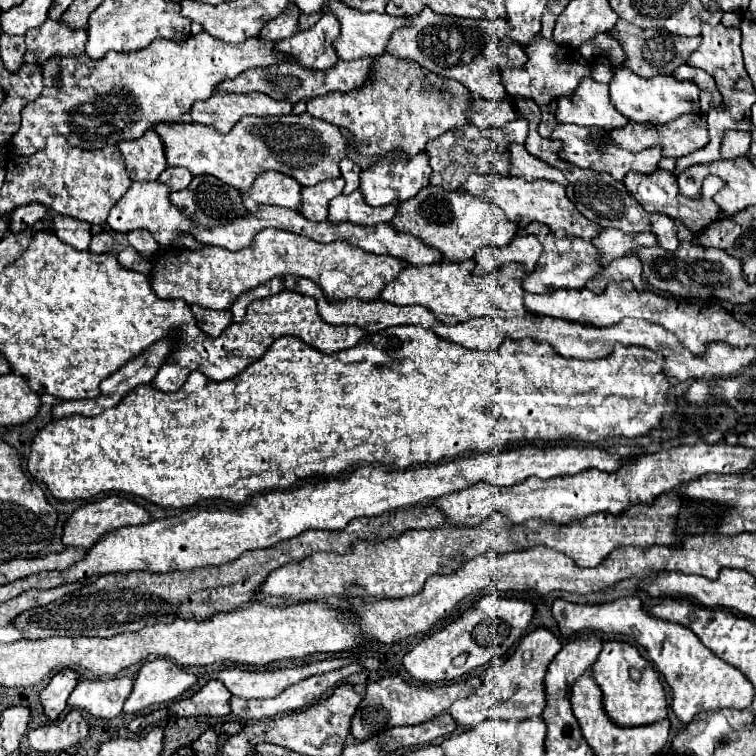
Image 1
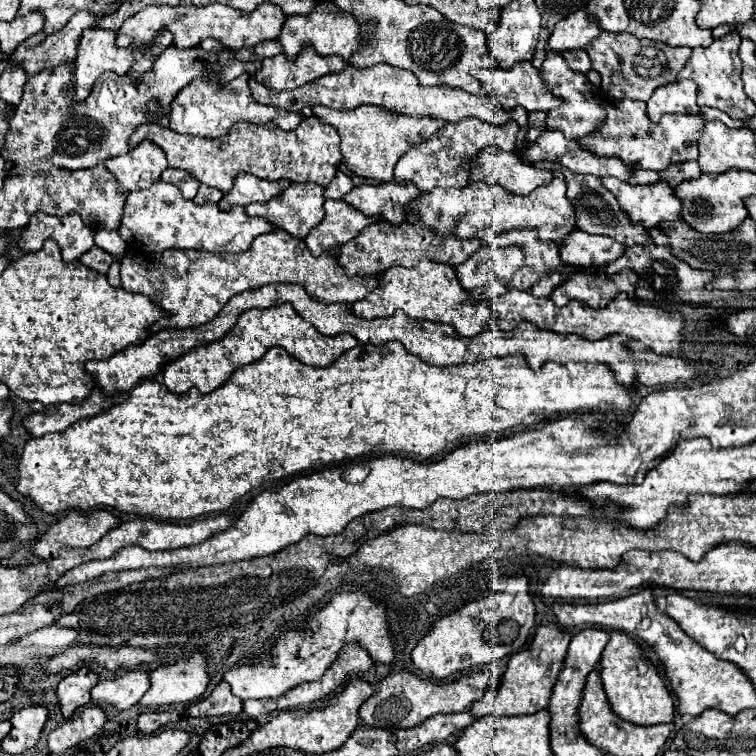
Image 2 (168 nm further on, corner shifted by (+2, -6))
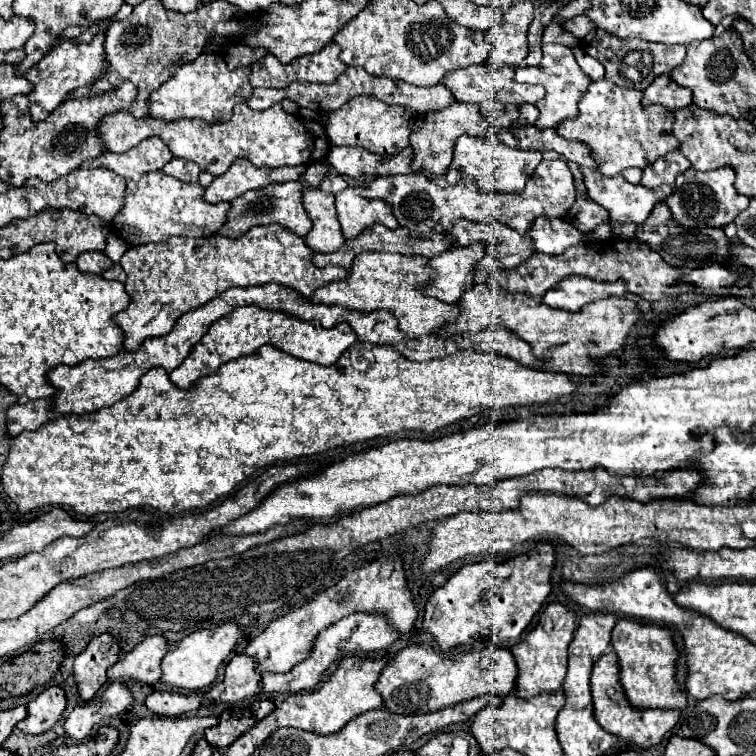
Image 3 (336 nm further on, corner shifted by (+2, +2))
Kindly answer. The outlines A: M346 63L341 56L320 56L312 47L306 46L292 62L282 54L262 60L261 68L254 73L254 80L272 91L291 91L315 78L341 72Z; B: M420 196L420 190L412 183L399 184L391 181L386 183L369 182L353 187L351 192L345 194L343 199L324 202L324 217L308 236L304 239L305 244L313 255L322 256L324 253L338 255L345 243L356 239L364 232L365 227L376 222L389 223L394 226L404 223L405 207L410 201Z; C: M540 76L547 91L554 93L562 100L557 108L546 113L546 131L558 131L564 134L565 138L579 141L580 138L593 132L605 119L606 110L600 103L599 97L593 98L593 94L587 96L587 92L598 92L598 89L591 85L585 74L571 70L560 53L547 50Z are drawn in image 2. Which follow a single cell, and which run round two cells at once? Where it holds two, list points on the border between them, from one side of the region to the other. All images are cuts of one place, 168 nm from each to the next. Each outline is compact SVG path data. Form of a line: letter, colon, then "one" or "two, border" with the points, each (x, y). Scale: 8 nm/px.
A: one
B: two, border (341, 199), (351, 208), (357, 209), (369, 218), (378, 220)
C: one

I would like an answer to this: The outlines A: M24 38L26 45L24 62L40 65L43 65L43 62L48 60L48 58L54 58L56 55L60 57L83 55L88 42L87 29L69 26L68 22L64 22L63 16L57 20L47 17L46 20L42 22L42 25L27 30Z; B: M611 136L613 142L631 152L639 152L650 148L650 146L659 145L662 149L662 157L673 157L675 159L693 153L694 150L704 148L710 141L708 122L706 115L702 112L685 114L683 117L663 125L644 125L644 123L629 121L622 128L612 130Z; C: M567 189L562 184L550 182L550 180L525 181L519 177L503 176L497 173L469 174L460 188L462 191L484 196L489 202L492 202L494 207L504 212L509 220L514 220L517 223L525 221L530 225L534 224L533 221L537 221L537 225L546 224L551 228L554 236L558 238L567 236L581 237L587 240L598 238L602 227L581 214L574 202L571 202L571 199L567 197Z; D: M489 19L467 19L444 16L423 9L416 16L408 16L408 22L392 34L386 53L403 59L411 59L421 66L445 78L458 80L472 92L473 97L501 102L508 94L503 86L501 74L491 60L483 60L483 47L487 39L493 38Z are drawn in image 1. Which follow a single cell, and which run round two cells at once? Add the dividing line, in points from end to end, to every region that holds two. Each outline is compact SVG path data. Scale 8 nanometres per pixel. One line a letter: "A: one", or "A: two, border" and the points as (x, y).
A: one
B: one
C: one
D: one

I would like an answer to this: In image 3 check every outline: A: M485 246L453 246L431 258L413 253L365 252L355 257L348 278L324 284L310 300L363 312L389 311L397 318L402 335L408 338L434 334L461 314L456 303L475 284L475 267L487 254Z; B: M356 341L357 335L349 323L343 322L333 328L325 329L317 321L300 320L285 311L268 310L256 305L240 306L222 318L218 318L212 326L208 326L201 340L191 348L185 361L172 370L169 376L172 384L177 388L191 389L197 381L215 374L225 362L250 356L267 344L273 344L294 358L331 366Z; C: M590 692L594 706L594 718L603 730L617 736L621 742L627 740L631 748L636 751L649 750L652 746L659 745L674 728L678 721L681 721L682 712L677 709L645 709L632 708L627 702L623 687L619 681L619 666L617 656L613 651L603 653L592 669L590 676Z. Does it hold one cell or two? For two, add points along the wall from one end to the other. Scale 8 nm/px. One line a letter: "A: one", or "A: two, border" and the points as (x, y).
A: two, border (430, 258), (428, 265), (434, 271), (434, 276), (423, 291), (446, 303), (455, 303)
B: one
C: one

